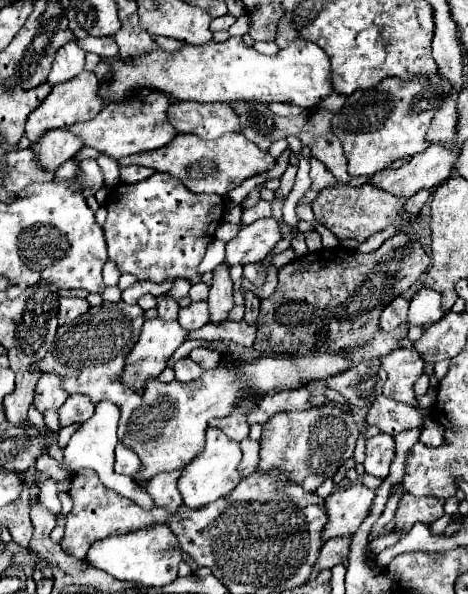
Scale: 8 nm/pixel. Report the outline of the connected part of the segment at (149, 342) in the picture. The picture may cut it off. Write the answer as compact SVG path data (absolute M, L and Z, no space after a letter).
M161 317L145 319L143 331L131 353L127 355L125 361L125 371L123 371L123 383L135 391L143 391L143 381L147 377L157 377L165 369L165 361L173 355L173 351L187 341L187 331L179 327L177 321L165 321Z

